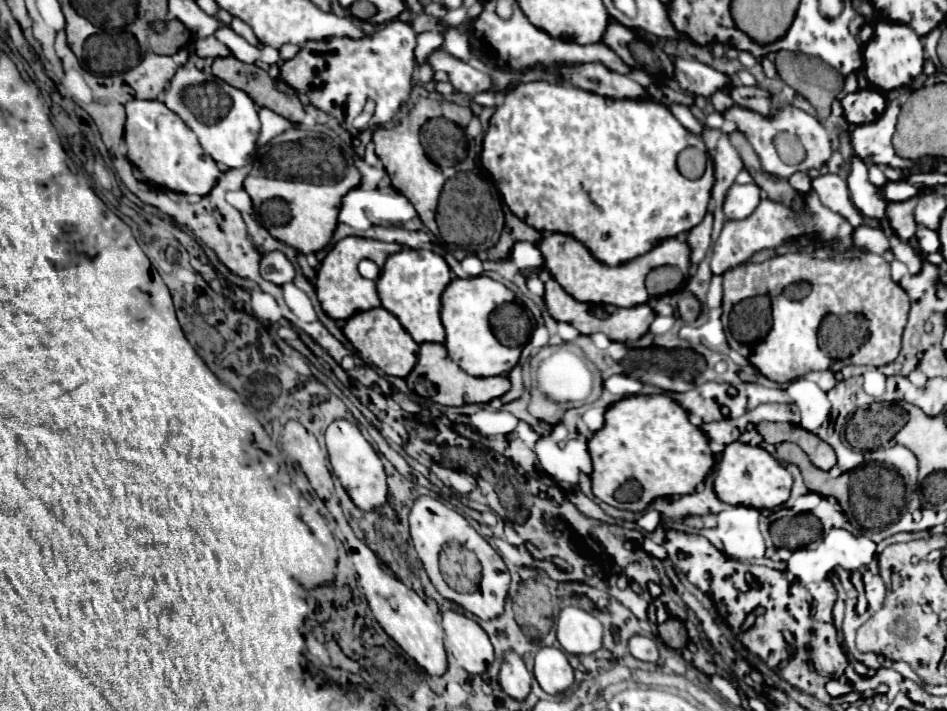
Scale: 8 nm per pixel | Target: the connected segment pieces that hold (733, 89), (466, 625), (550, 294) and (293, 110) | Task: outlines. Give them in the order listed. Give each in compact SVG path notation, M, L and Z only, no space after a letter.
M730 86L728 94L740 108L756 110L758 114L770 114L770 94L758 86Z
M444 612L444 632L450 642L450 652L468 674L484 674L494 662L494 648L488 634L478 622L458 612Z
M550 278L545 283L544 302L550 316L558 322L568 322L572 324L580 334L596 334L596 332L602 332L606 334L610 340L614 342L634 342L638 338L642 338L652 320L654 320L654 310L648 306L648 304L638 304L638 306L632 306L632 308L618 308L618 306L608 306L608 304L582 304L582 302L576 302L570 294L566 294L562 290L562 286Z
M226 56L226 58L216 58L216 60L214 60L214 64L212 64L212 74L218 76L220 80L228 82L230 86L234 86L234 88L238 88L238 90L244 90L244 92L254 100L254 104L258 104L258 106L262 106L262 108L268 108L268 110L272 110L272 112L276 112L276 114L280 114L282 118L290 120L292 124L300 124L300 122L302 122L302 118L304 118L304 106L302 106L302 102L298 100L298 94L296 94L288 84L284 84L282 80L270 78L268 72L260 70L258 66L240 62L240 60L234 58L234 56Z

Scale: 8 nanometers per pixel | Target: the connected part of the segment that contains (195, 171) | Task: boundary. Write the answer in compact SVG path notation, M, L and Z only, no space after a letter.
M138 98L126 102L124 140L132 166L136 166L146 180L152 180L160 188L206 196L222 174L216 162L202 152L202 146L194 138L192 130L188 130L188 126L162 102Z

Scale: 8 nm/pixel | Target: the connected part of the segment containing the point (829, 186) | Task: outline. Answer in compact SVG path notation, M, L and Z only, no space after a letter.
M824 174L812 180L812 190L820 196L822 204L828 206L832 212L838 212L844 216L852 226L868 225L873 228L882 229L878 220L862 218L858 210L850 202L850 192L846 182L838 174Z

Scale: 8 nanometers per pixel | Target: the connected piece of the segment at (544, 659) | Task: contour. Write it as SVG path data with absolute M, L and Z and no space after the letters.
M542 648L536 654L534 676L546 694L562 694L574 684L574 668L558 648Z

